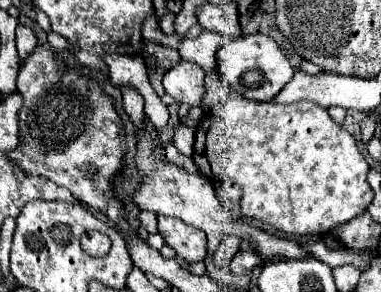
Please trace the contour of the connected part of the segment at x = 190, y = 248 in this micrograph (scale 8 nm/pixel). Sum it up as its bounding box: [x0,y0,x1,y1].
[159,215,207,263]

